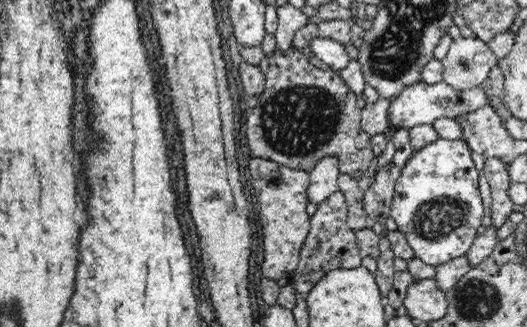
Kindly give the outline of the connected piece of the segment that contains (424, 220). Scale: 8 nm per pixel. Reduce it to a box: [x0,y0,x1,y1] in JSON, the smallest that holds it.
[390,141,485,266]

